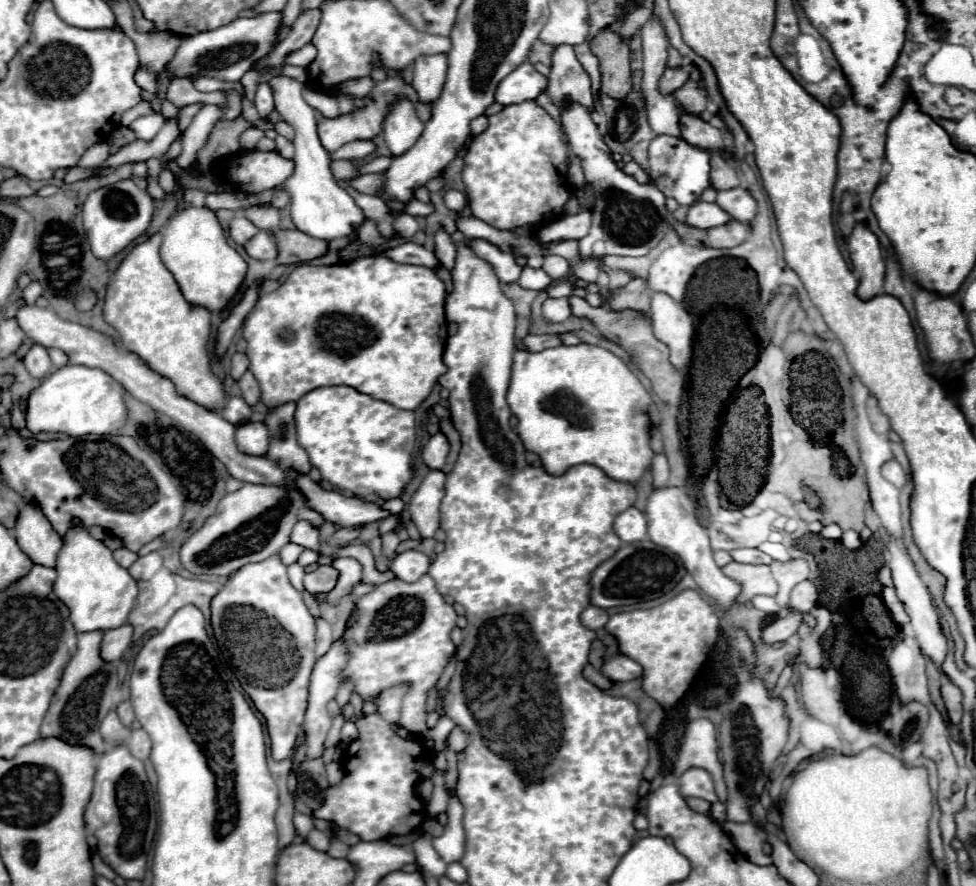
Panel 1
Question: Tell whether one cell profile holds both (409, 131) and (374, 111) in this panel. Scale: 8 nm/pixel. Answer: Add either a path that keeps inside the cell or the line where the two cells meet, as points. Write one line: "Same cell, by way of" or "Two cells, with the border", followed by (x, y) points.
Two cells, with the border (382, 131), (384, 118), (390, 111), (390, 104), (393, 104), (402, 96), (410, 97), (415, 102), (419, 119), (424, 122)

